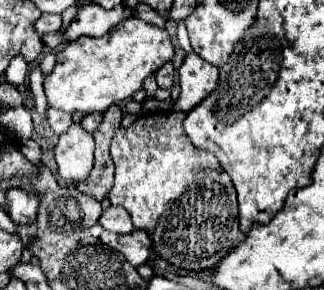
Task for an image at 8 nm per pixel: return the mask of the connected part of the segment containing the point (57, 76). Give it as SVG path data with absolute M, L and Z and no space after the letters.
M130 17L104 37L82 37L58 51L52 75L44 77L48 105L68 113L106 111L110 105L132 99L132 95L142 89L144 79L154 75L164 63L172 61L172 57L174 45L164 27Z

